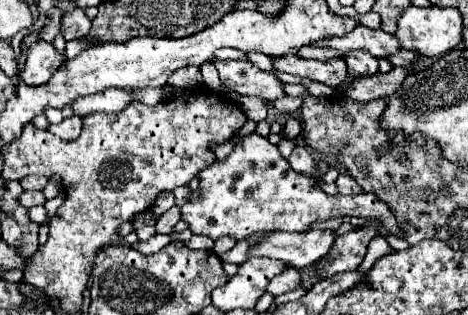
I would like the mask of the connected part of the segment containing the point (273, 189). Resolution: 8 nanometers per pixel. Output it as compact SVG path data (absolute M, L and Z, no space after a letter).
M258 134L236 138L234 152L224 162L214 162L198 176L202 198L190 202L188 206L182 206L180 212L182 220L188 222L194 234L206 234L214 240L218 240L220 236L234 236L236 240L242 240L254 232L268 230L304 232L316 220L338 216L378 218L390 234L402 236L398 222L386 202L374 198L374 194L368 192L352 196L326 194L314 178L294 172L288 160L278 152L278 148Z

